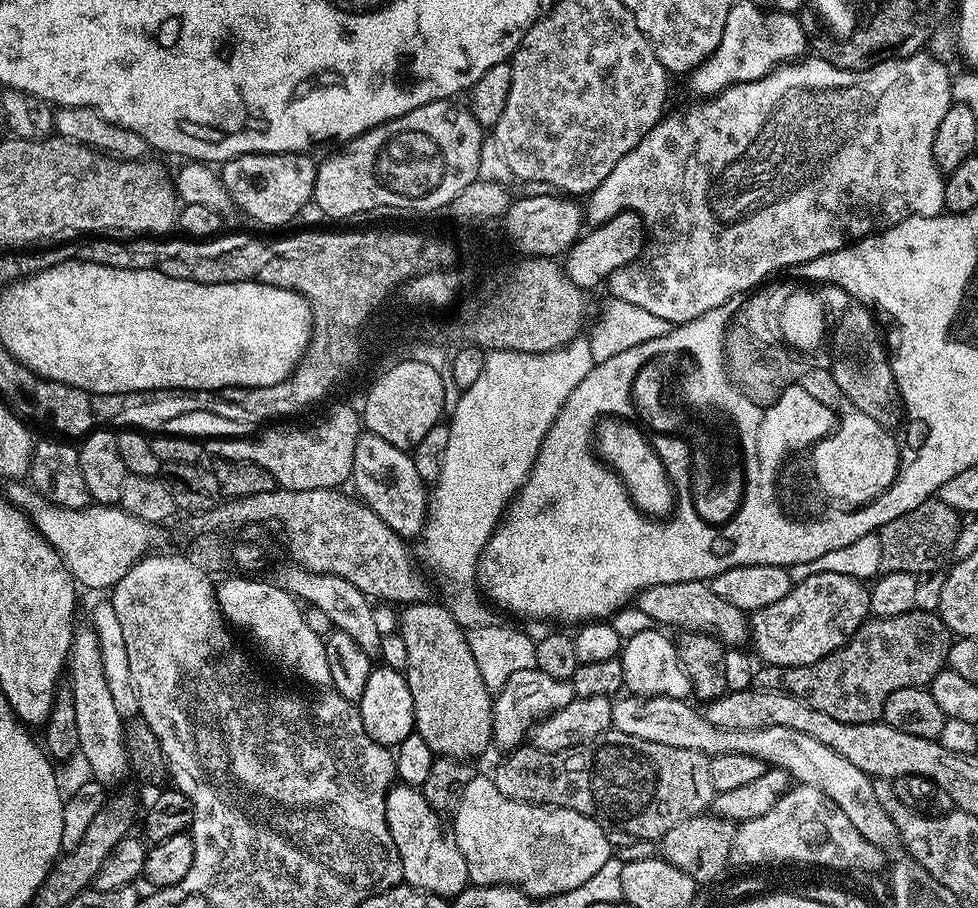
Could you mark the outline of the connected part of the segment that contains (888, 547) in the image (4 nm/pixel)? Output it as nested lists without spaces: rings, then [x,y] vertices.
[[[938,498],[922,502],[922,506],[902,514],[902,518],[894,518],[894,522],[886,522],[878,533],[882,546],[881,573],[934,571],[948,555],[951,557],[955,553],[961,527],[961,513]]]

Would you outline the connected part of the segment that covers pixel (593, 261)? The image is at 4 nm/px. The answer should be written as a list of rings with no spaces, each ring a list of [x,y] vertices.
[[[619,212],[605,224],[593,227],[581,235],[563,257],[564,270],[580,288],[591,290],[599,284],[601,287],[608,276],[614,274],[614,270],[638,259],[644,253],[647,242],[648,230],[644,227],[644,219],[636,212]]]

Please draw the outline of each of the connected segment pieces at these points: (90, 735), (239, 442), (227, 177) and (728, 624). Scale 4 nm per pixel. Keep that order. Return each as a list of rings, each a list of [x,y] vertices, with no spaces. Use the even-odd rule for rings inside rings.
[[[84,622],[84,625],[81,623],[79,627],[75,629],[72,633],[72,650],[70,653],[70,663],[66,668],[66,676],[68,676],[72,681],[70,681],[70,687],[72,689],[72,693],[74,694],[74,715],[76,717],[76,721],[78,722],[78,742],[80,743],[80,751],[79,755],[81,757],[84,756],[84,760],[88,763],[88,768],[90,771],[91,779],[100,781],[101,784],[105,786],[111,786],[111,784],[116,784],[120,779],[123,778],[124,775],[129,775],[129,762],[128,762],[128,754],[127,747],[124,745],[124,728],[125,728],[125,717],[122,717],[118,714],[118,706],[114,706],[114,694],[110,694],[110,686],[106,682],[106,672],[102,670],[102,650],[98,646],[98,634],[95,630],[92,629],[91,623]]]
[[[336,408],[321,424],[313,428],[284,428],[281,432],[264,432],[247,438],[222,437],[209,439],[207,451],[213,452],[216,460],[241,460],[254,462],[262,470],[274,474],[277,485],[298,490],[335,488],[349,483],[354,466],[354,448],[362,435],[362,416],[352,408]],[[261,435],[261,436],[260,436]]]
[[[251,152],[223,161],[219,173],[237,209],[240,207],[250,219],[257,220],[260,224],[276,228],[279,224],[290,223],[312,200],[318,164],[310,157],[311,155],[302,152]]]
[[[703,580],[666,582],[658,586],[650,586],[636,597],[634,607],[649,616],[653,625],[663,626],[665,629],[705,632],[717,636],[720,643],[725,646],[744,646],[750,640],[749,617],[738,606],[730,606],[726,598],[718,598],[718,594],[714,594],[711,583]]]

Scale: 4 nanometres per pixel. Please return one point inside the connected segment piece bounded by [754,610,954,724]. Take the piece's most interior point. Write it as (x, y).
(851, 684)

